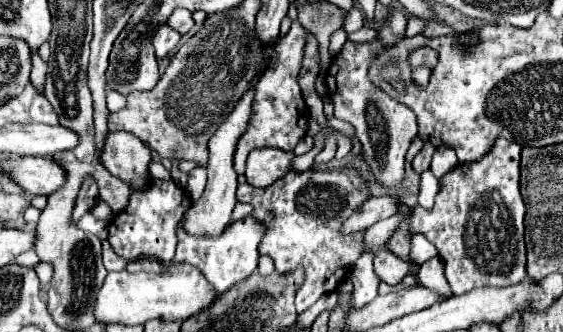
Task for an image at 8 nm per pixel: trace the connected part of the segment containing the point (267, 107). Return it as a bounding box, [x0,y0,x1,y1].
[235,21,309,175]

